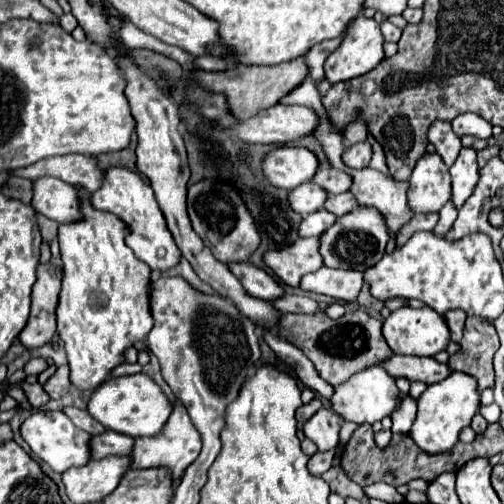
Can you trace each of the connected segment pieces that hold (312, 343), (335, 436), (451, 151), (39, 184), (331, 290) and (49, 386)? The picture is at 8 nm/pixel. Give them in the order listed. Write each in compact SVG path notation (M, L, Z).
M361 309L349 311L337 321L329 319L325 311L313 315L287 313L281 317L281 333L285 333L285 341L301 349L309 357L309 361L313 361L317 373L329 385L339 385L347 381L353 373L363 371L393 355L393 351L381 335L381 321L373 319Z
M319 409L303 427L307 439L311 439L319 451L335 449L339 441L339 417L331 409Z
M433 123L429 129L429 141L435 147L437 155L441 155L445 165L451 167L461 151L461 141L453 133L451 125L449 123Z
M41 177L33 183L33 209L57 223L81 221L81 201L77 191L55 177Z
M321 267L313 273L307 273L299 285L303 291L327 295L333 299L355 301L363 287L363 273L351 269L329 269Z
M59 365L57 371L43 383L43 389L51 399L61 399L69 391L69 387L71 387L71 383L69 383L69 367L67 365Z

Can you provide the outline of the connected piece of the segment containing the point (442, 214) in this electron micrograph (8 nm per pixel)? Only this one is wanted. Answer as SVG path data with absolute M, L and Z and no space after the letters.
M449 201L447 205L445 205L445 209L441 209L439 211L439 221L437 221L437 225L435 225L435 233L437 235L441 235L441 237L445 237L445 233L451 229L451 225L453 225L453 221L457 219L457 211L455 211L455 207L453 207L453 203Z

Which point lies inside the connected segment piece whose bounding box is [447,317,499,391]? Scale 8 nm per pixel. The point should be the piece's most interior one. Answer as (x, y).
(480, 341)

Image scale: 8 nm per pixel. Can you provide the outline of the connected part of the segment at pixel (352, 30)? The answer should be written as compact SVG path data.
M359 15L351 21L341 49L333 51L325 61L325 77L329 83L349 81L375 69L383 59L383 35L375 19Z

